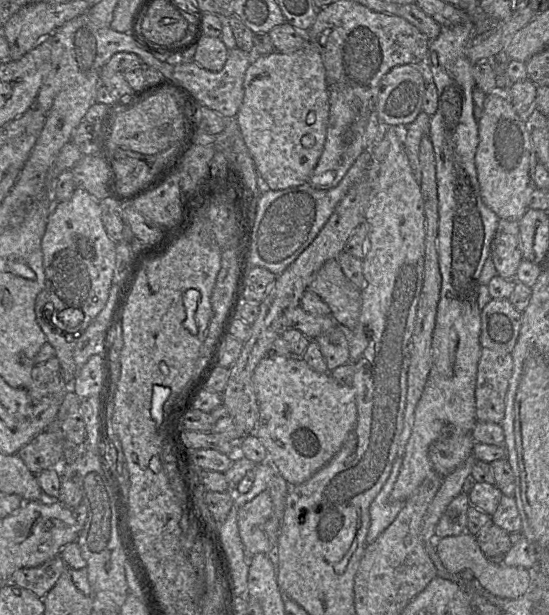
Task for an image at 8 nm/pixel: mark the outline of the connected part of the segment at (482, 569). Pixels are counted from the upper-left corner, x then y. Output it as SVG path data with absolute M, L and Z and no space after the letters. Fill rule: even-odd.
M465 531L457 536L447 536L435 541L436 552L445 569L458 576L462 571L471 571L478 585L488 594L502 599L516 599L533 586L533 571L521 566L506 566L492 562L480 549L476 537Z

